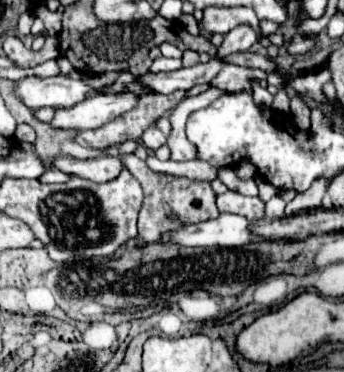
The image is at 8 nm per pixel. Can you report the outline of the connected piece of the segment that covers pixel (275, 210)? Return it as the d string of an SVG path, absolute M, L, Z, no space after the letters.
M274 196L272 200L268 200L266 202L266 218L282 218L284 206L286 206L286 202L280 196Z

